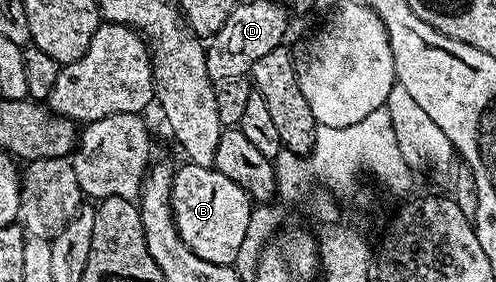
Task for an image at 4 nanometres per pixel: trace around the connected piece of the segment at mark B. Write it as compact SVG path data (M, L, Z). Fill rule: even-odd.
M184 162L184 167L176 170L173 174L171 186L171 213L175 216L175 228L185 245L197 257L209 261L213 265L232 266L240 252L241 241L244 240L245 229L248 228L249 217L253 208L253 200L241 185L229 181L220 171L214 167L202 167L196 163Z

